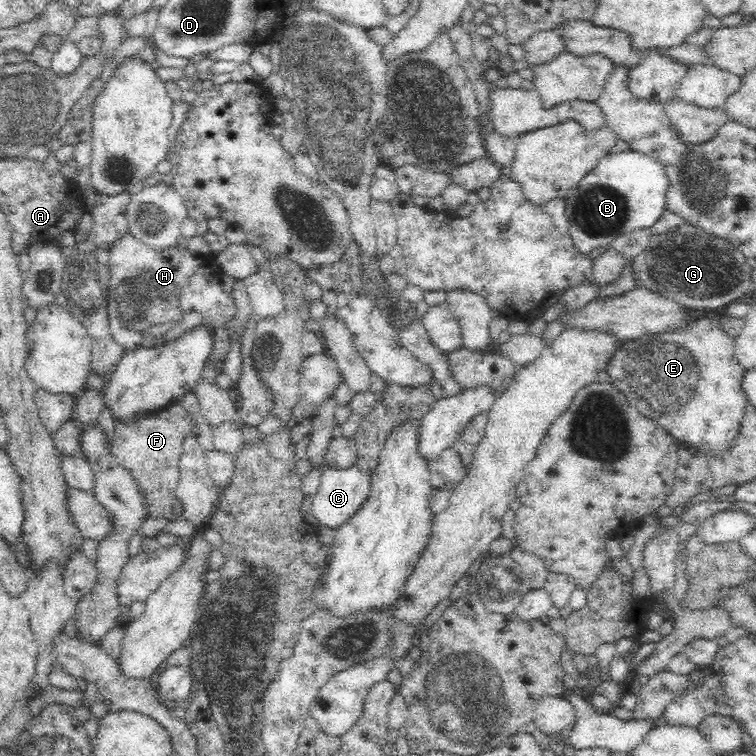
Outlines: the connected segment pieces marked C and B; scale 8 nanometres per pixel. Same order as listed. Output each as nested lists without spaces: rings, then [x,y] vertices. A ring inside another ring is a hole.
[[[357,465],[350,468],[335,469],[325,467],[321,471],[321,481],[316,494],[311,495],[311,513],[319,524],[328,528],[340,528],[350,520],[356,511],[368,500],[371,491],[371,475],[362,472]]]
[[[618,151],[618,154],[602,158],[565,200],[569,232],[575,247],[590,254],[594,248],[608,247],[622,234],[650,229],[667,209],[668,182],[664,167],[643,153]]]

